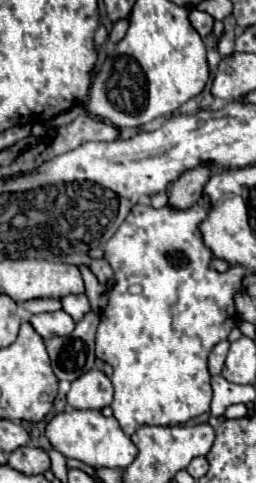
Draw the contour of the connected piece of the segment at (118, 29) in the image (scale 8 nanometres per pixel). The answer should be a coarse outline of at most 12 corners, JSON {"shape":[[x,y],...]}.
{"shape":[[130,16],[120,18],[110,32],[112,42],[120,42],[124,38]]}

